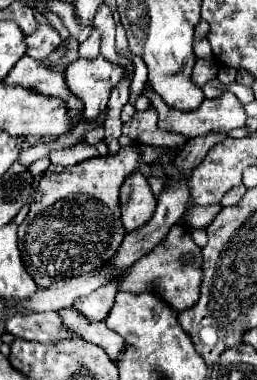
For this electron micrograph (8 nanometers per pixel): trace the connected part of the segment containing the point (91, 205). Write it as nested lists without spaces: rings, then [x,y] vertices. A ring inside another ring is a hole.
[[[135,143],[121,147],[115,155],[91,157],[73,167],[51,165],[41,175],[31,209],[19,225],[21,259],[39,287],[91,273],[117,253],[127,235],[121,223],[119,189],[129,173],[135,173],[141,165],[149,165],[159,153],[163,153],[163,147]]]

